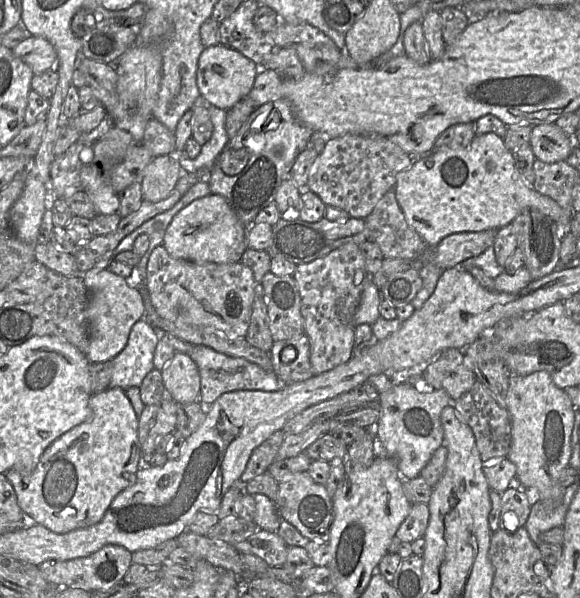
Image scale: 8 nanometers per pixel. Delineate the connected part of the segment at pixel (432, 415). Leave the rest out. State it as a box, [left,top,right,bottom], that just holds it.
[367,374,449,479]

